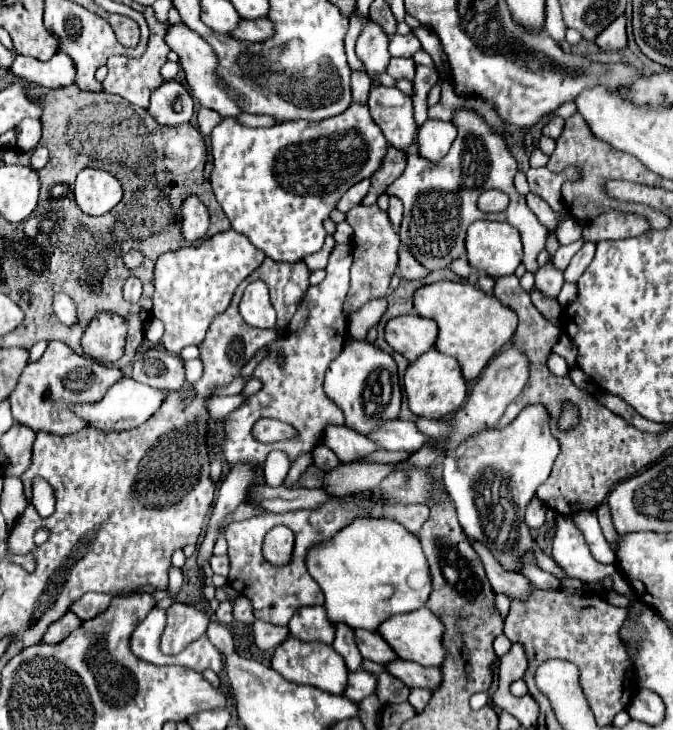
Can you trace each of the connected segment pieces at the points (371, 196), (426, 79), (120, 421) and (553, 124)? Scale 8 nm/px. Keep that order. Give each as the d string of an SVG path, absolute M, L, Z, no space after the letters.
M389 144L385 160L381 162L381 168L371 176L371 188L369 188L367 200L375 202L385 192L385 188L401 176L401 172L405 170L405 164L407 164L407 152L401 152L399 148L393 148Z
M423 50L415 52L413 60L415 60L415 68L417 68L413 106L415 106L417 128L419 128L421 124L425 124L425 118L427 118L427 92L439 82L439 74L427 52L423 52Z
M123 378L105 394L105 398L101 402L97 402L97 404L77 404L73 410L79 416L83 416L85 420L89 420L91 428L121 432L121 430L135 428L135 426L143 424L145 420L149 420L159 410L163 400L165 400L165 394L161 390L139 384L139 382L131 380L131 378Z
M555 116L555 118L551 118L551 120L545 124L543 134L545 134L545 136L551 136L551 138L559 138L561 132L563 132L563 126L565 126L565 120L559 118L559 116Z

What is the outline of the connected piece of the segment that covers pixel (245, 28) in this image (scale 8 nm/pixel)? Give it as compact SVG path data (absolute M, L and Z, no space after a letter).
M267 18L261 20L241 20L239 28L233 32L237 40L247 40L247 42L265 42L273 38L273 22Z

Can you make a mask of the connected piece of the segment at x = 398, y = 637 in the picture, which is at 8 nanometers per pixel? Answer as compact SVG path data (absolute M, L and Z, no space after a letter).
M427 608L415 610L415 612L405 612L405 614L395 614L389 620L385 620L379 626L379 634L385 636L387 644L397 652L399 658L403 660L413 660L423 666L435 666L439 668L445 660L445 646L443 646L443 622L429 612Z

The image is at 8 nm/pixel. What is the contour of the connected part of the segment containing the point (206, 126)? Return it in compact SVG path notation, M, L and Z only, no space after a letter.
M199 108L197 112L197 120L199 120L199 130L203 136L209 136L211 130L221 122L221 116L209 108Z

